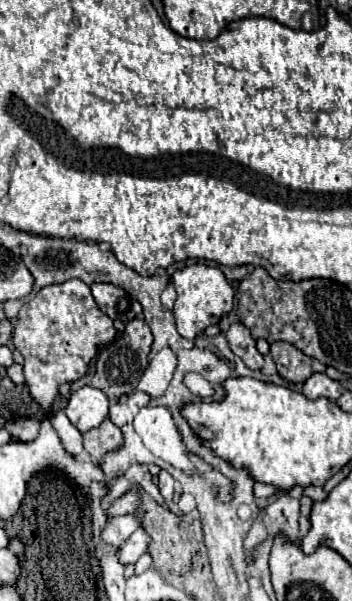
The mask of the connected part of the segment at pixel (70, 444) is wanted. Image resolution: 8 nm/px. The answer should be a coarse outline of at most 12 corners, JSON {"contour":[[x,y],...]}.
{"contour":[[64,411],[50,417],[64,449],[72,455],[84,451],[82,433]]}

